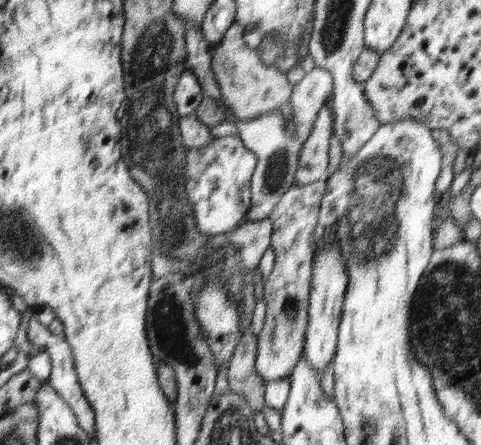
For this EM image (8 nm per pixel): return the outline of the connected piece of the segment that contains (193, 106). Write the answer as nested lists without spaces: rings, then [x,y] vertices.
[[[189,68],[179,75],[172,99],[180,118],[195,114],[204,99],[197,76]]]

